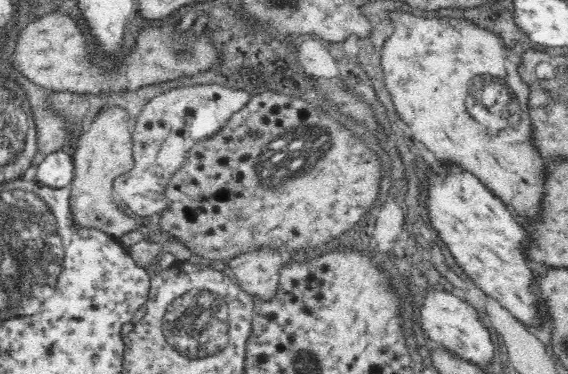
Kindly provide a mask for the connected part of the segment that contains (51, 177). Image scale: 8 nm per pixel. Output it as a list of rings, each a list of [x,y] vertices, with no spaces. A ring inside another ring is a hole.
[[[64,148],[48,154],[36,168],[38,168],[36,178],[52,188],[70,186],[74,182],[74,170],[76,170],[74,158]]]

